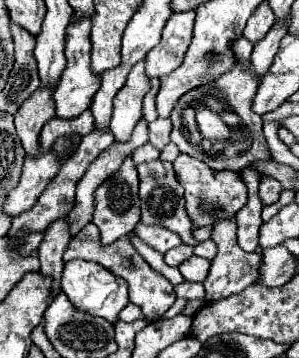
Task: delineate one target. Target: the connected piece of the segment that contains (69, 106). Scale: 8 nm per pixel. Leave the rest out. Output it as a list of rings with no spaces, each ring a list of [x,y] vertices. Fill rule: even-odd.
[[[81,18],[77,22],[71,22],[67,28],[67,48],[65,48],[67,68],[65,68],[61,82],[53,94],[57,116],[65,118],[65,120],[77,118],[81,112],[85,112],[89,108],[89,102],[93,102],[93,94],[97,92],[97,86],[101,86],[101,76],[93,74],[93,70],[91,70],[89,32],[91,32],[91,18]]]

